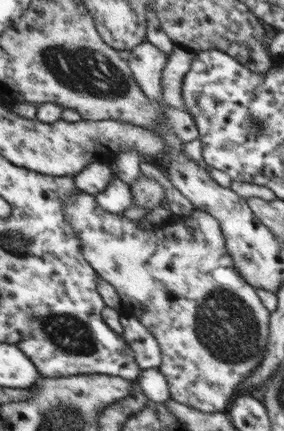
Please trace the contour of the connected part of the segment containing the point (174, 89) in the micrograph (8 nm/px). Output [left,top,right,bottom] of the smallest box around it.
[162,46,195,109]

